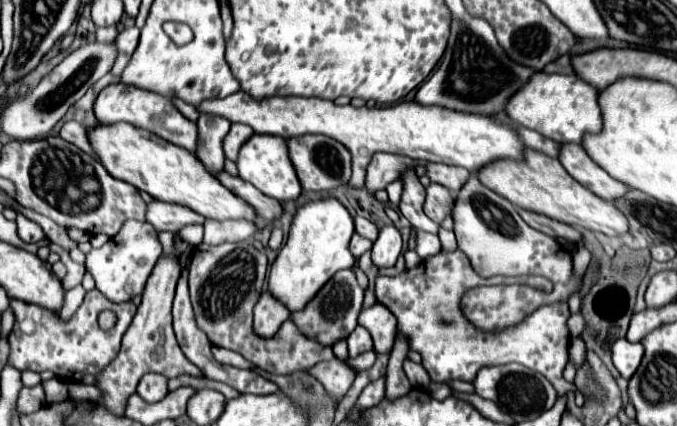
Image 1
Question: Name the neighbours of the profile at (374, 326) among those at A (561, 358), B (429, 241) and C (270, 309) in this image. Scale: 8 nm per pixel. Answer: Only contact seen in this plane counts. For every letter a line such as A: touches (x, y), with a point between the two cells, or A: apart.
A: touches (391, 312)
B: apart
C: apart

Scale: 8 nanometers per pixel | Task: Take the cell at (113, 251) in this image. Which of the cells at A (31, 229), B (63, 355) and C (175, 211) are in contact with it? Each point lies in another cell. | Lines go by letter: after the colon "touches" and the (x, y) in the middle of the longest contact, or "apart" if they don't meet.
A: apart
B: touches (109, 299)
C: touches (152, 226)

